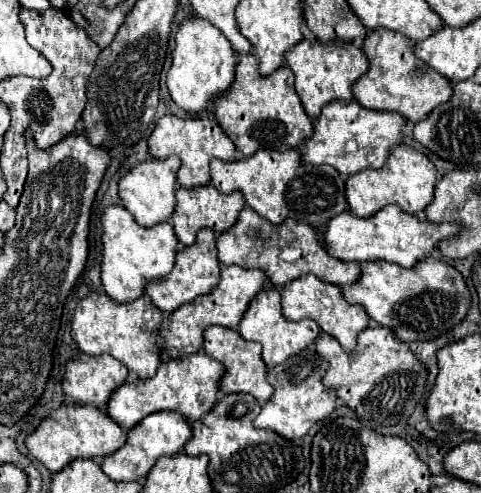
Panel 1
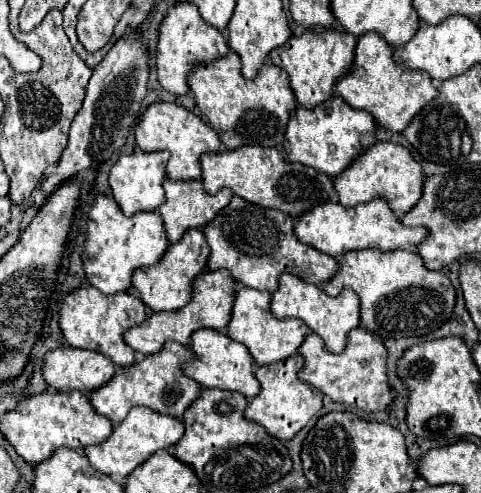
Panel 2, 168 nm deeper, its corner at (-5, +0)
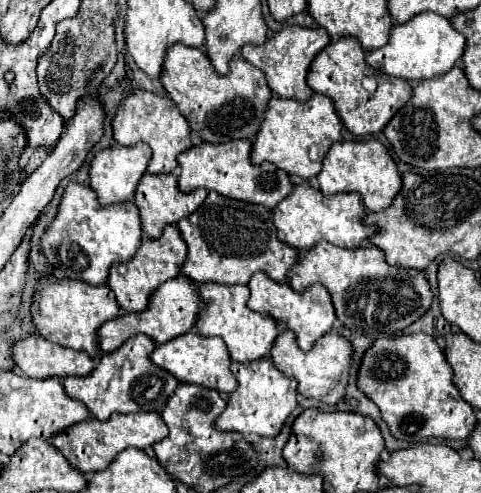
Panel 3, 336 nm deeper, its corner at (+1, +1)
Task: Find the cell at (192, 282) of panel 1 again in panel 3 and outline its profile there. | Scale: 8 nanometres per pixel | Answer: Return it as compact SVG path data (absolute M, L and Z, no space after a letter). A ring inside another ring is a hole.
M166 225L162 237L144 239L144 243L138 249L138 253L134 255L134 259L130 259L126 263L114 263L110 267L108 287L116 293L116 301L124 311L146 309L154 289L158 289L164 281L178 277L180 265L184 261L186 261L186 243L182 241L176 225Z

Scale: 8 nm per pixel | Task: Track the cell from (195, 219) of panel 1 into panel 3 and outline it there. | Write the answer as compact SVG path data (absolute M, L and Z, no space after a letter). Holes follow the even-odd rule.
M146 173L142 177L142 181L138 183L138 189L136 189L136 195L134 195L134 203L140 209L144 235L148 235L150 239L160 237L162 229L166 225L174 225L182 217L188 217L190 213L194 213L194 209L198 209L198 205L202 205L206 195L208 195L206 189L196 189L192 193L182 193L178 189L178 179L172 173L170 175L150 175L150 173Z

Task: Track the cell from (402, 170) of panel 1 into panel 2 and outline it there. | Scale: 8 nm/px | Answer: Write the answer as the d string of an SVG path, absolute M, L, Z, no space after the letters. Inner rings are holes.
M376 142L360 156L356 156L356 160L352 160L352 164L334 178L334 188L344 208L352 208L374 198L382 198L396 214L396 218L402 218L420 200L424 178L426 176L422 174L420 164L404 146L392 142Z

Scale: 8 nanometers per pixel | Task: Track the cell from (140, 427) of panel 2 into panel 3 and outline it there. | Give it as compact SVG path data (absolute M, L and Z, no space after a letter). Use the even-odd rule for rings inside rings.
M114 413L114 417L110 417L108 421L98 421L92 417L90 421L72 425L64 433L58 433L52 445L58 451L62 451L62 455L76 469L80 469L84 475L90 477L92 473L106 469L110 461L114 461L114 457L118 457L118 453L122 453L126 447L136 447L136 449L152 447L156 441L166 437L166 433L168 433L166 423L156 413L128 413L128 415Z

